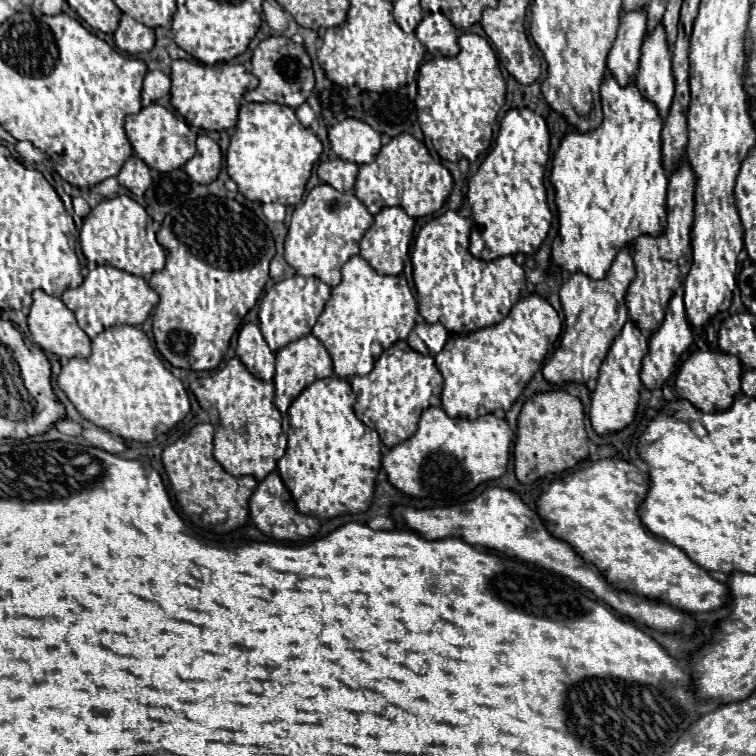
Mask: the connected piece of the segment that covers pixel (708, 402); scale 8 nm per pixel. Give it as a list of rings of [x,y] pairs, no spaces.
[[[695,350],[679,366],[675,376],[675,390],[685,400],[691,400],[695,408],[703,408],[703,412],[721,412],[723,408],[729,408],[731,400],[735,400],[735,396],[739,394],[741,374],[743,366],[737,356],[725,352]]]

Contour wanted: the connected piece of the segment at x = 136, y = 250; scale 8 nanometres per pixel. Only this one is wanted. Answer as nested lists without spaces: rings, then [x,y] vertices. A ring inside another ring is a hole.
[[[115,196],[101,200],[85,218],[79,234],[81,250],[89,262],[107,264],[129,274],[149,278],[165,266],[165,250],[159,246],[156,232],[141,204],[129,196]]]

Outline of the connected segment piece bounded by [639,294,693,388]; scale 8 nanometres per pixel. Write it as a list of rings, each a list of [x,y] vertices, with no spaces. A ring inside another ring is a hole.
[[[673,294],[673,298],[669,300],[669,306],[665,310],[665,318],[661,322],[661,326],[649,336],[649,350],[647,354],[643,356],[643,362],[641,362],[641,382],[647,386],[647,388],[659,388],[663,386],[669,376],[673,374],[679,358],[689,350],[693,342],[693,330],[691,330],[691,324],[687,320],[687,314],[685,314],[685,306],[683,306],[683,296],[681,294]]]

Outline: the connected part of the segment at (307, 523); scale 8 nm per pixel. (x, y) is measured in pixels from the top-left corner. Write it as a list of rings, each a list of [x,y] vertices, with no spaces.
[[[273,470],[265,480],[261,480],[255,488],[255,492],[249,498],[249,514],[255,526],[265,534],[271,536],[279,542],[303,542],[309,540],[311,536],[317,534],[319,530],[319,520],[313,516],[305,516],[297,510],[295,500],[291,498],[287,486],[283,484],[281,476],[277,470]]]

